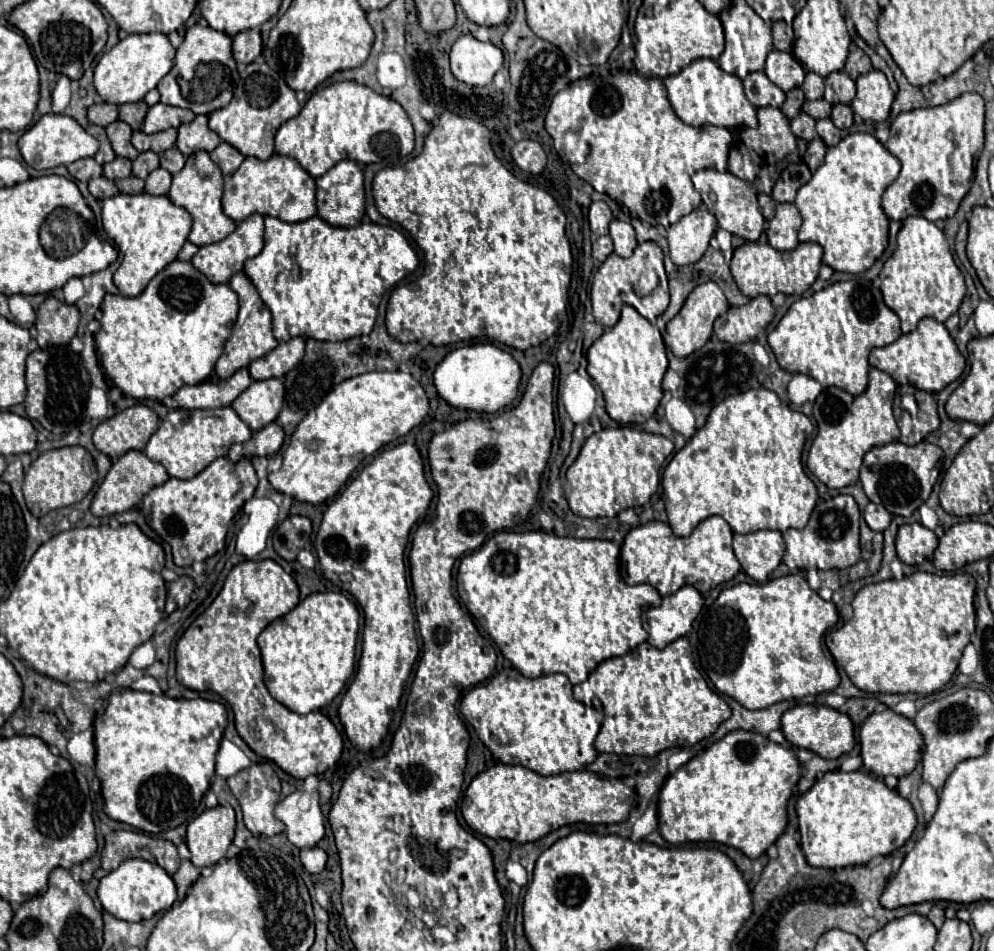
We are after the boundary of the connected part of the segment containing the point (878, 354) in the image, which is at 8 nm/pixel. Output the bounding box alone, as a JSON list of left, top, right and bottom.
[870,317,966,393]

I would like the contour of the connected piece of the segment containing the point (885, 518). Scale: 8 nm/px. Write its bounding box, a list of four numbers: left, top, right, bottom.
[864,503,892,531]

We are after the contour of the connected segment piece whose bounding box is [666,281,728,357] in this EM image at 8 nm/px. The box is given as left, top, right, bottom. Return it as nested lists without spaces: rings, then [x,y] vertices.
[[[708,281],[704,285],[698,285],[688,295],[688,299],[686,299],[684,307],[680,309],[680,313],[672,321],[668,321],[668,325],[666,325],[666,345],[672,349],[672,353],[676,357],[686,357],[686,355],[702,349],[704,343],[712,335],[712,325],[714,325],[716,317],[724,315],[726,311],[728,311],[726,295],[724,295],[724,291],[714,281]]]

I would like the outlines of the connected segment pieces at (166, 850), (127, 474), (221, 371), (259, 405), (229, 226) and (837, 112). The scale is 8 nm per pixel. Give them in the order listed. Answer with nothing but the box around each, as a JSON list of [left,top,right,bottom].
[[102,831,180,875],[92,451,168,517],[216,273,278,379],[232,379,284,431],[168,151,236,247],[830,103,852,129]]

